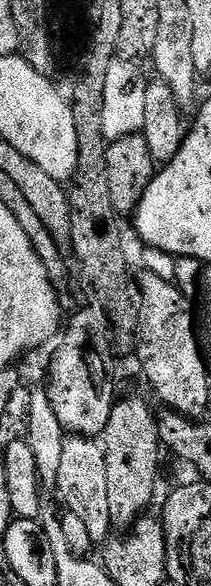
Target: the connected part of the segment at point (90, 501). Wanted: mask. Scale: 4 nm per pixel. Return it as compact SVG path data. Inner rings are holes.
M72 435L64 439L61 450L61 466L57 469L56 484L59 496L64 500L66 511L77 514L89 529L92 545L106 545L113 527L109 518L109 493L107 493L105 458L102 447L94 439Z

